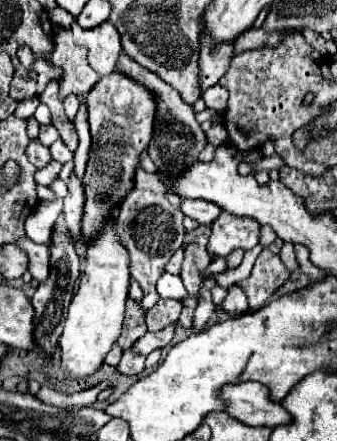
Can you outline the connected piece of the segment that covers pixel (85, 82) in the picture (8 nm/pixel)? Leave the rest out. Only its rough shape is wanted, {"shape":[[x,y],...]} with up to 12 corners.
{"shape":[[71,28],[55,36],[53,64],[65,74],[59,98],[87,94],[99,74],[87,64]]}

